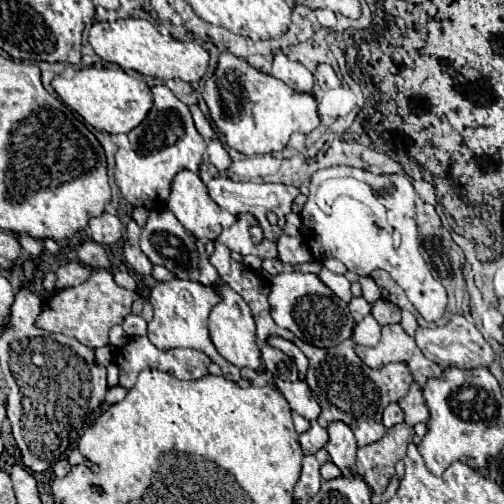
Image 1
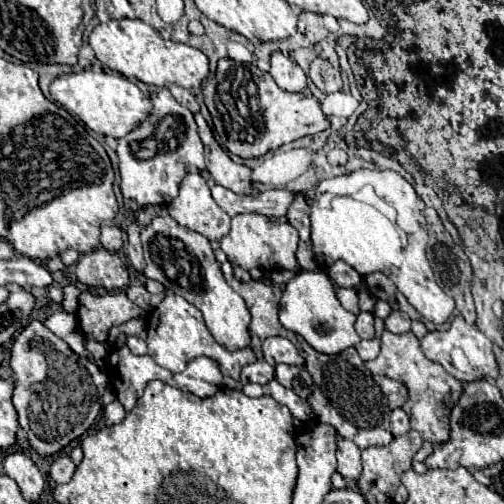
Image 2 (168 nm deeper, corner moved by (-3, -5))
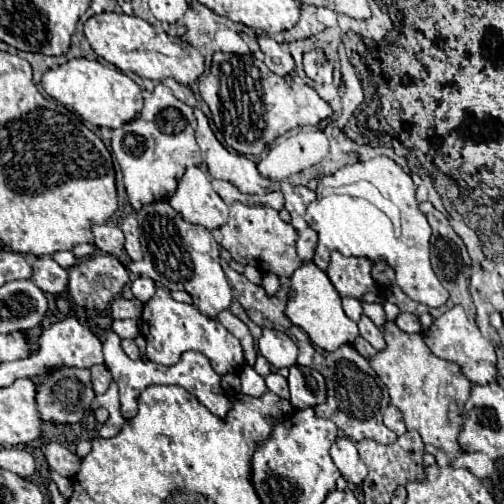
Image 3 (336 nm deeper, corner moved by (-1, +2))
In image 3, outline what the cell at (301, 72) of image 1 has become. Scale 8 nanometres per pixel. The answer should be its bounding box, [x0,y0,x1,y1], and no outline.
[257,33,295,75]

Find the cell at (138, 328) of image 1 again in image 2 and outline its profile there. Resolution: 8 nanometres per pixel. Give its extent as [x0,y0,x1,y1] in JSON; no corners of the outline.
[127,336,147,354]

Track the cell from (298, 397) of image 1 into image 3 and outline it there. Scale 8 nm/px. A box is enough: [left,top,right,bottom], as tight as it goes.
[265,373,289,399]

